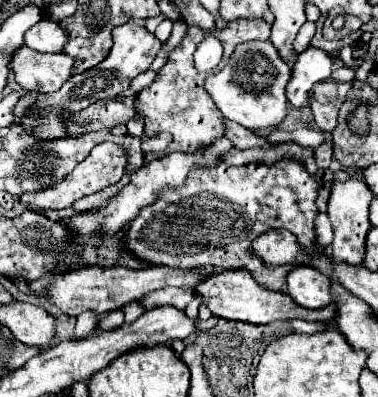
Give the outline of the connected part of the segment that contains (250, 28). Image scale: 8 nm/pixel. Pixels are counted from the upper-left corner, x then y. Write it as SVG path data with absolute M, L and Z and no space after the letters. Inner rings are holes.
M236 19L236 21L230 21L226 29L216 31L216 37L222 41L226 49L234 49L240 43L250 39L268 41L270 25L264 19Z

